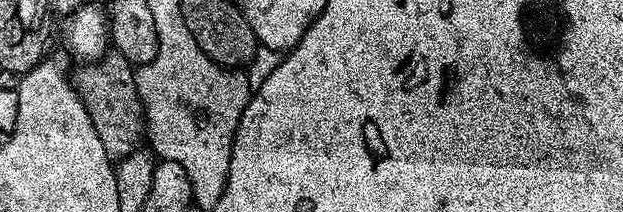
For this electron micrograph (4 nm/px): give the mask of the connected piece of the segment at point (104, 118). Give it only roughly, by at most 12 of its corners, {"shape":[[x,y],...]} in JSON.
{"shape":[[107,52],[72,74],[111,160],[144,138],[135,67]]}

